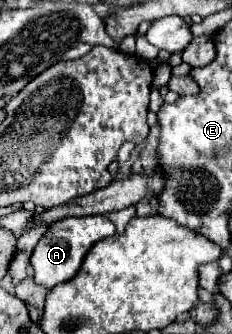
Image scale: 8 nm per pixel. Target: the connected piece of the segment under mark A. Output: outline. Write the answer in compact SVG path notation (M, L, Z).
M72 216L72 218L64 218L50 224L48 232L40 238L30 258L30 264L34 268L34 282L50 290L66 280L72 280L78 274L78 268L82 266L82 260L88 254L88 250L98 240L108 238L114 232L116 228L108 216L80 216L80 218Z

